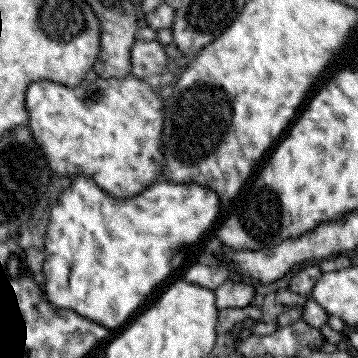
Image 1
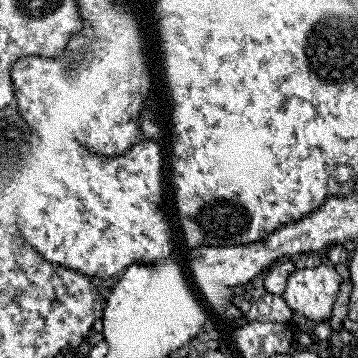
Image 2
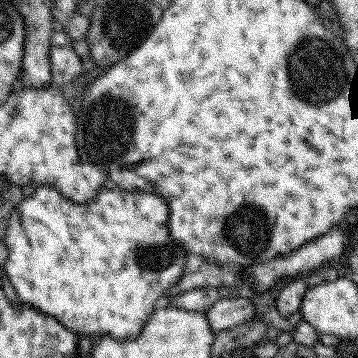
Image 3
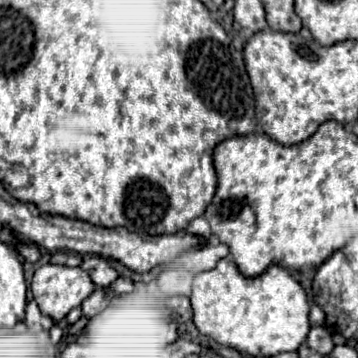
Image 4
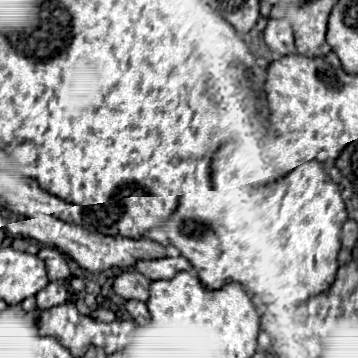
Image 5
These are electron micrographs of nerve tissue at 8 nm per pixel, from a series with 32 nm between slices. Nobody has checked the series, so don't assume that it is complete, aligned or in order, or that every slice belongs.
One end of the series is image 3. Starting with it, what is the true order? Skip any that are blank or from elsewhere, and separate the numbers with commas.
3, 1, 4, 5, 2

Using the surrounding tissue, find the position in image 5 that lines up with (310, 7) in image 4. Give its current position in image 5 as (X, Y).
(340, 38)

